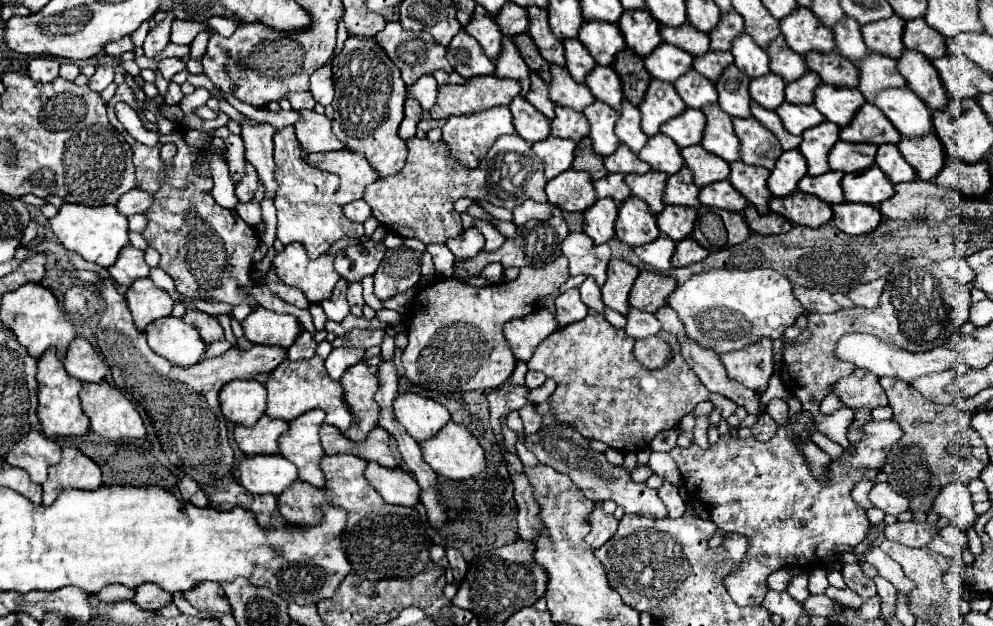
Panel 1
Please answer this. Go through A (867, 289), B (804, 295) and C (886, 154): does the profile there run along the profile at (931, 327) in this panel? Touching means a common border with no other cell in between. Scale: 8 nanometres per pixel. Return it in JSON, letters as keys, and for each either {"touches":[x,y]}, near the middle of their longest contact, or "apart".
{"A":{"touches":[878,300]},"B":{"touches":[825,313]},"C":"apart"}

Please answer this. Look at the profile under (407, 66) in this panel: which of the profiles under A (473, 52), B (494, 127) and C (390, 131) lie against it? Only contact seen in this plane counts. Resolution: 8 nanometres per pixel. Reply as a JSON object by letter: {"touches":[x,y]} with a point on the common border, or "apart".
{"A":{"touches":[448,60]},"B":"apart","C":{"touches":[390,60]}}

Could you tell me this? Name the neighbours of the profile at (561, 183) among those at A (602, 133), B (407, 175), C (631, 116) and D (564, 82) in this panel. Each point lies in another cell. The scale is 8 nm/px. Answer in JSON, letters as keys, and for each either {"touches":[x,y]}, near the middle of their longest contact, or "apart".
{"A":"apart","B":{"touches":[545,190]},"C":"apart","D":"apart"}

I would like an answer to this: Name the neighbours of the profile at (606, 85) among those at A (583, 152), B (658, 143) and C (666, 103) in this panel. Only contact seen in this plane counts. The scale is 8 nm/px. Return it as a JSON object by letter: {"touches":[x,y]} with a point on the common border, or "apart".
{"A":"apart","B":"apart","C":"apart"}

